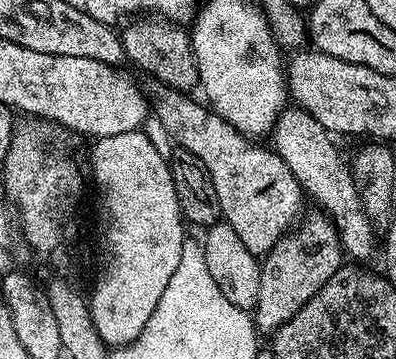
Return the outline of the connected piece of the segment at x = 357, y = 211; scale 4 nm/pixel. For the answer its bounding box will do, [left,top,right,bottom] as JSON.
[272,106,376,262]

